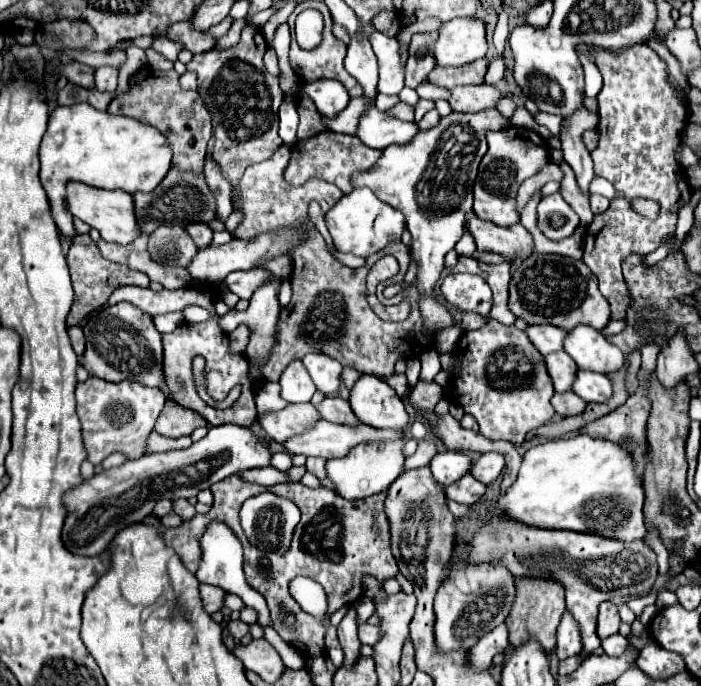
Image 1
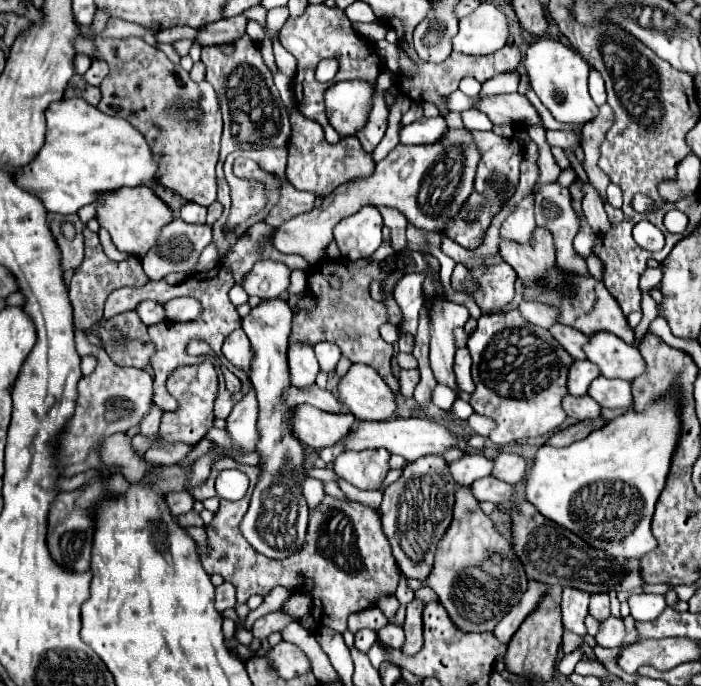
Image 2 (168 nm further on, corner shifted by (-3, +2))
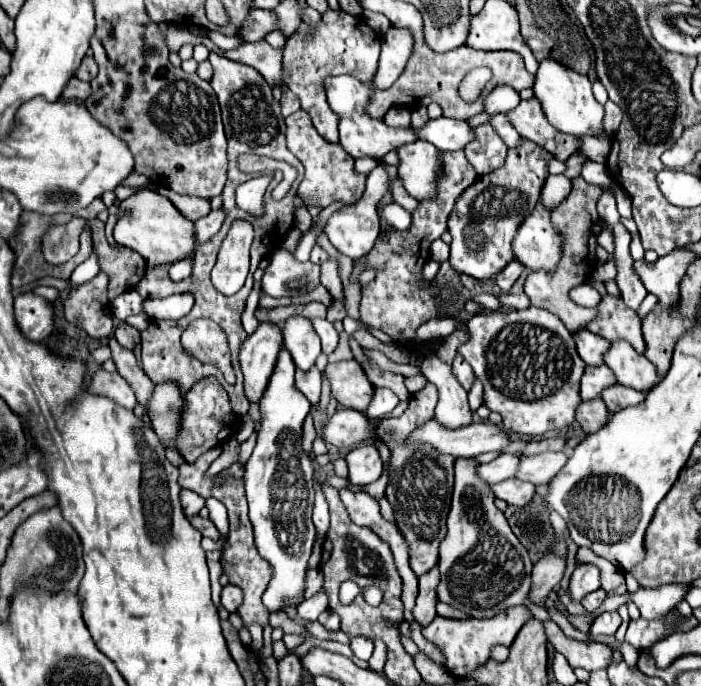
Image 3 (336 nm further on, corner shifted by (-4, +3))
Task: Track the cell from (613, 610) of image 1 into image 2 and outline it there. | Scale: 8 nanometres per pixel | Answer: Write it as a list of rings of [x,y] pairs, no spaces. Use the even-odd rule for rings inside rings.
[[[608,593],[602,595],[592,595],[590,599],[590,615],[598,621],[604,621],[606,617],[610,617],[610,599]]]

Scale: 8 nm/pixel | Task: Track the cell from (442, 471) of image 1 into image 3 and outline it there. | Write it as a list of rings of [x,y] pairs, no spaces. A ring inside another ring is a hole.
[[[501,454],[493,462],[489,462],[489,464],[479,464],[477,466],[477,474],[487,484],[495,484],[495,482],[501,482],[501,480],[513,478],[515,470],[517,470],[517,462],[519,462],[517,456]]]

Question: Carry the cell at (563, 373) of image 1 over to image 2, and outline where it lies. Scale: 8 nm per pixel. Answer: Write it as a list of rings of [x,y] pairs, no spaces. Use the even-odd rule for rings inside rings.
[[[574,361],[574,365],[570,367],[570,375],[568,375],[568,393],[582,397],[588,393],[590,383],[600,377],[600,371],[594,363],[586,361]]]

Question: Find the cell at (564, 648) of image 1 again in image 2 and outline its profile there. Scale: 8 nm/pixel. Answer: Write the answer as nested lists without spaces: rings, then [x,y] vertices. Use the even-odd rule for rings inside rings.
[[[566,587],[562,593],[562,621],[564,629],[570,629],[578,635],[586,635],[584,617],[588,615],[590,595],[584,591],[574,591],[574,587]]]

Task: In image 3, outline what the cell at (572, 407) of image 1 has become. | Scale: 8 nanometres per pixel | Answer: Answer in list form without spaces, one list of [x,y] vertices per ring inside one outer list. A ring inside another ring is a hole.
[[[601,398],[583,400],[577,406],[577,422],[585,432],[597,432],[607,420],[609,420],[609,412]]]

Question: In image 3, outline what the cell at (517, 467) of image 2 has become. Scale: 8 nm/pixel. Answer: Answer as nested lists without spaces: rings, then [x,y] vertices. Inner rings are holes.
[[[543,452],[537,456],[521,456],[515,478],[531,482],[535,486],[547,484],[567,462],[563,452]]]

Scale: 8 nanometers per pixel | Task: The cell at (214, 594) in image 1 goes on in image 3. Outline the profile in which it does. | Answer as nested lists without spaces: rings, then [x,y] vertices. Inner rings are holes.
[[[227,584],[223,586],[223,592],[221,592],[221,604],[225,610],[229,612],[235,612],[239,608],[239,604],[243,602],[243,594],[241,594],[241,588],[233,586],[233,584]]]

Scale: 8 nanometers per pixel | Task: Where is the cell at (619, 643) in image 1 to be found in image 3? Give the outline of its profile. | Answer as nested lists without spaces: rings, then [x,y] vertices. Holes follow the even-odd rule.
[[[603,612],[601,616],[597,616],[591,624],[589,634],[591,636],[613,636],[617,632],[617,628],[621,626],[621,616],[617,612]]]

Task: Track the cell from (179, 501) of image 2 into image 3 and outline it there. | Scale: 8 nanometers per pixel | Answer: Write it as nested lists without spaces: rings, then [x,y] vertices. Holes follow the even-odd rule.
[[[181,490],[181,506],[187,516],[195,516],[205,506],[205,500],[193,490]]]

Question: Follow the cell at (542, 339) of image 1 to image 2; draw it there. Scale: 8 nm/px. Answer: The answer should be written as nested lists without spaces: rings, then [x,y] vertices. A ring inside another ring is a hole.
[[[562,323],[550,327],[550,333],[554,335],[554,339],[574,357],[574,359],[586,359],[582,347],[588,343],[588,337],[584,333],[580,333],[574,327],[566,327]]]

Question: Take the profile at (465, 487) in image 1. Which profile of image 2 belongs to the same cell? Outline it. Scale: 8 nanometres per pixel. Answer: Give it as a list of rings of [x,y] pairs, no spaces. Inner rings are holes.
[[[482,477],[470,485],[472,493],[478,501],[492,501],[492,503],[506,503],[514,499],[514,485],[504,483],[496,477]]]

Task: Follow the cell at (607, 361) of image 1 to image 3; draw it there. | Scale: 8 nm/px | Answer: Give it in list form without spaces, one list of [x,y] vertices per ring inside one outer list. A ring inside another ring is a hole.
[[[625,340],[611,342],[609,350],[603,354],[603,362],[613,370],[619,384],[639,392],[647,392],[659,382],[655,366],[643,354],[637,354]]]

